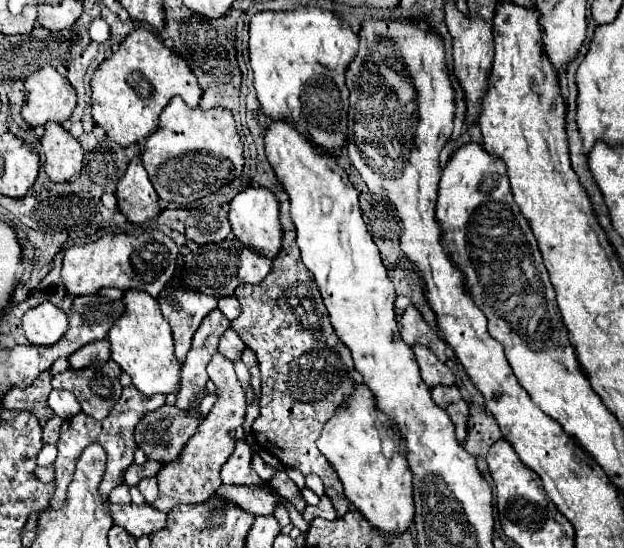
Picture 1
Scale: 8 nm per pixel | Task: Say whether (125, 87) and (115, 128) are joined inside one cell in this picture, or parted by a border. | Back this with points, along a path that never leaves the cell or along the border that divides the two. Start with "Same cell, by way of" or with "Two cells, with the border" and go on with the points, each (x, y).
Same cell, by way of (116, 122)

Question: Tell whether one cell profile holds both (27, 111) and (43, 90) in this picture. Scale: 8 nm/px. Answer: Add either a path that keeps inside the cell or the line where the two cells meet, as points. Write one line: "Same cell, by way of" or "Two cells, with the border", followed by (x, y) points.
Same cell, by way of (35, 103)

